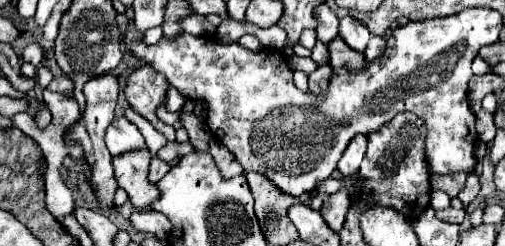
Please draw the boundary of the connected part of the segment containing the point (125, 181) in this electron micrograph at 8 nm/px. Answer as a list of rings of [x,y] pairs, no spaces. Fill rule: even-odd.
[[[149,149],[113,157],[115,179],[119,187],[129,193],[129,199],[137,209],[151,209],[151,203],[159,199],[157,187],[147,179],[151,157]]]

